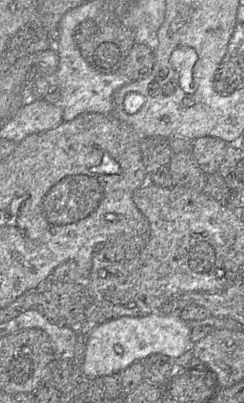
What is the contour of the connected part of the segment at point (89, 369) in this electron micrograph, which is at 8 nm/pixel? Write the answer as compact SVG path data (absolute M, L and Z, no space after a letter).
M152 313L144 317L122 317L94 327L85 338L82 372L87 378L121 373L135 362L151 355L178 358L191 351L191 328L179 316Z

